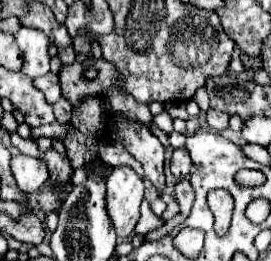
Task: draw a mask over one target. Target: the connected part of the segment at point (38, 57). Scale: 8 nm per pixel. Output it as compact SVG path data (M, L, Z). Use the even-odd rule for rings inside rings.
M22 26L16 34L16 42L24 52L22 72L26 76L44 76L50 72L50 56L48 56L48 38L32 28Z

